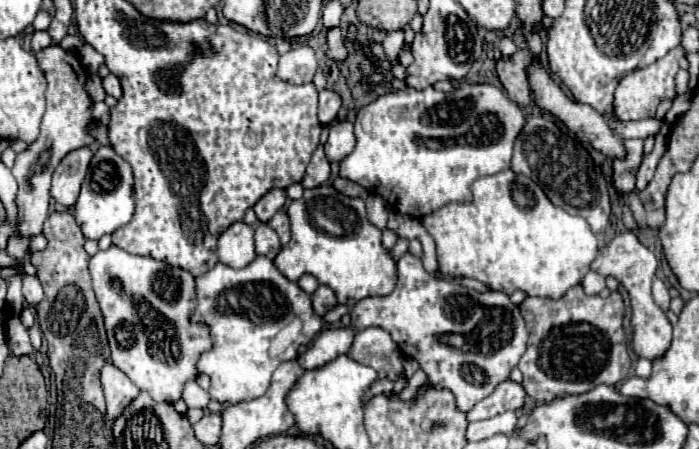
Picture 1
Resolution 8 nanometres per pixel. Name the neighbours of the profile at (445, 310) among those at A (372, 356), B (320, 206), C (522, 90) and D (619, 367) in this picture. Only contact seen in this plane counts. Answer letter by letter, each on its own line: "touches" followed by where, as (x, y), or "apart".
A: touches (389, 334)
B: touches (380, 295)
C: apart
D: touches (528, 333)

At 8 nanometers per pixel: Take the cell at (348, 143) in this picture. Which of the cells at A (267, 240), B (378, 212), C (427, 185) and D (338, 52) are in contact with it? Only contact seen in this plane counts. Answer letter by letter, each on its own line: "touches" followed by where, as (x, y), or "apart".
A: apart
B: apart
C: touches (355, 140)
D: apart

